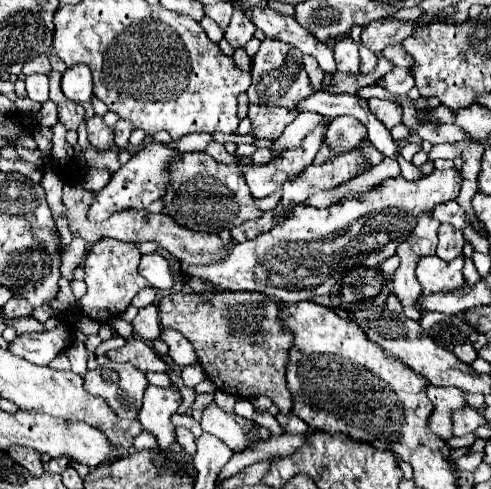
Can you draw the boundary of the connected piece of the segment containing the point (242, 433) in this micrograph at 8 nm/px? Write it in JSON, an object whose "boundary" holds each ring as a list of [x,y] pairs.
{"boundary":[[[210,402],[206,408],[202,408],[202,416],[200,416],[202,430],[224,440],[234,452],[248,448],[248,440],[246,440],[248,424],[250,422],[246,418],[224,412],[216,402]]]}

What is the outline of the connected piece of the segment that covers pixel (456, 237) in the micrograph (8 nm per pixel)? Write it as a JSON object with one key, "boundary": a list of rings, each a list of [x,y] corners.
{"boundary":[[[440,224],[438,228],[438,248],[436,248],[436,256],[450,262],[456,256],[462,254],[466,240],[462,236],[462,230],[454,228],[452,224]]]}

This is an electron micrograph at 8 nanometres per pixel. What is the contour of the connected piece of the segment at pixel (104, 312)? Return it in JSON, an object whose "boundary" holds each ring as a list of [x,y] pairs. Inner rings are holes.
{"boundary":[[[100,240],[86,252],[86,286],[88,292],[80,298],[80,312],[101,323],[119,317],[130,304],[130,298],[146,288],[146,280],[138,272],[140,252],[134,244],[122,240]]]}

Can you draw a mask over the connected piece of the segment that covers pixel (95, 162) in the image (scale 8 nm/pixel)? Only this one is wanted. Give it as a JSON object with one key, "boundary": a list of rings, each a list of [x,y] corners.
{"boundary":[[[88,146],[88,150],[84,153],[86,164],[91,167],[104,167],[110,170],[110,174],[118,172],[120,162],[118,162],[118,148],[110,148],[106,152],[94,152],[94,148]]]}

